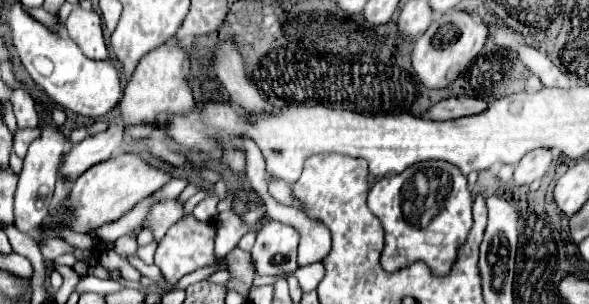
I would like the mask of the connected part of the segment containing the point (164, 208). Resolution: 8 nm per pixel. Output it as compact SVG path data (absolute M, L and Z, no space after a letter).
M162 200L154 202L142 222L144 230L150 230L154 234L154 242L160 242L168 228L176 224L184 216L184 202L180 200Z

